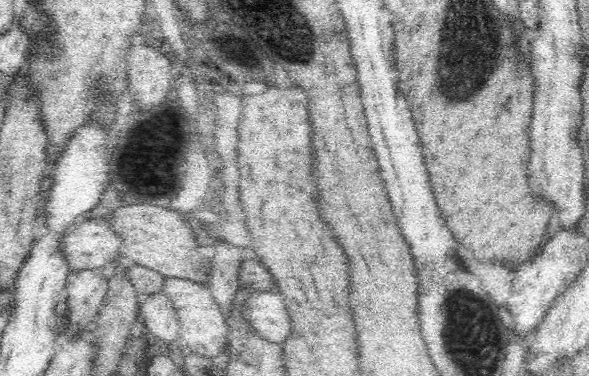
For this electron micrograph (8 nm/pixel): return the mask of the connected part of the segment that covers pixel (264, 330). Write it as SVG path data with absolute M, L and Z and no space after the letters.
M253 292L245 306L245 321L261 340L275 344L285 342L291 322L285 302L277 292Z

